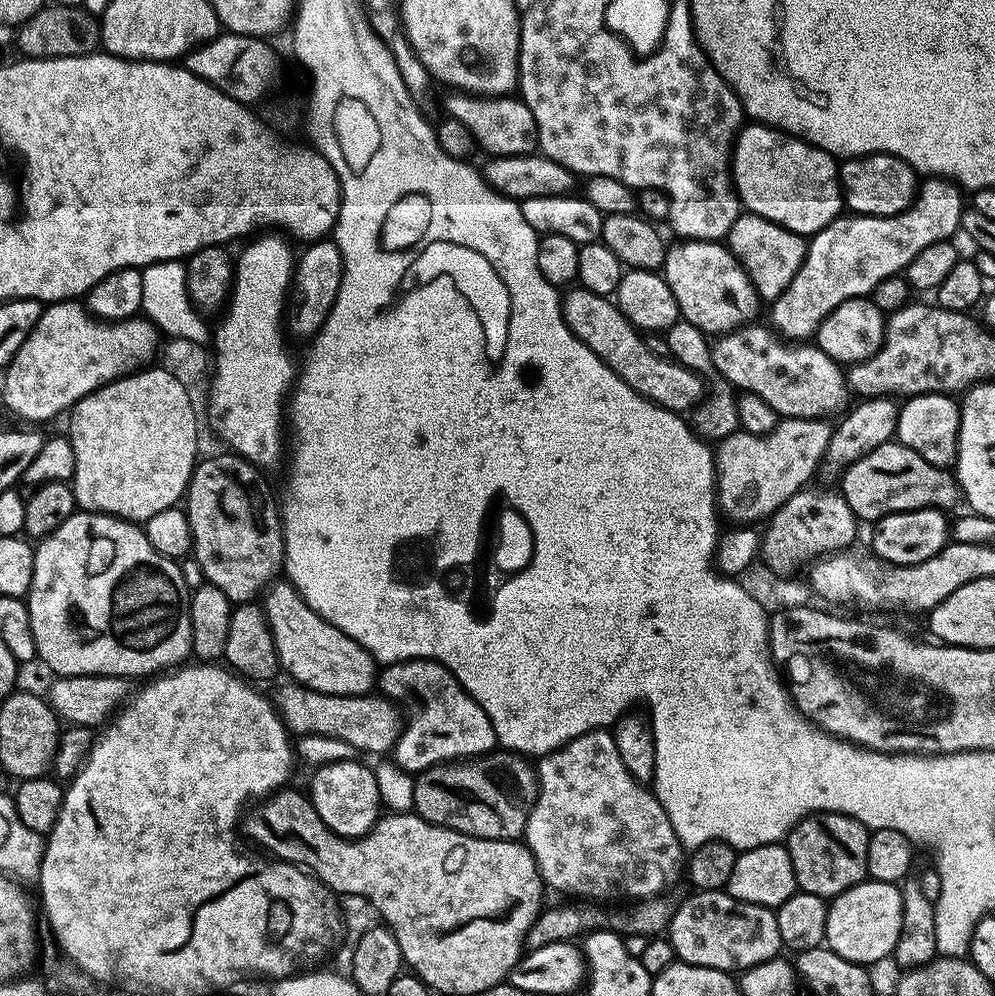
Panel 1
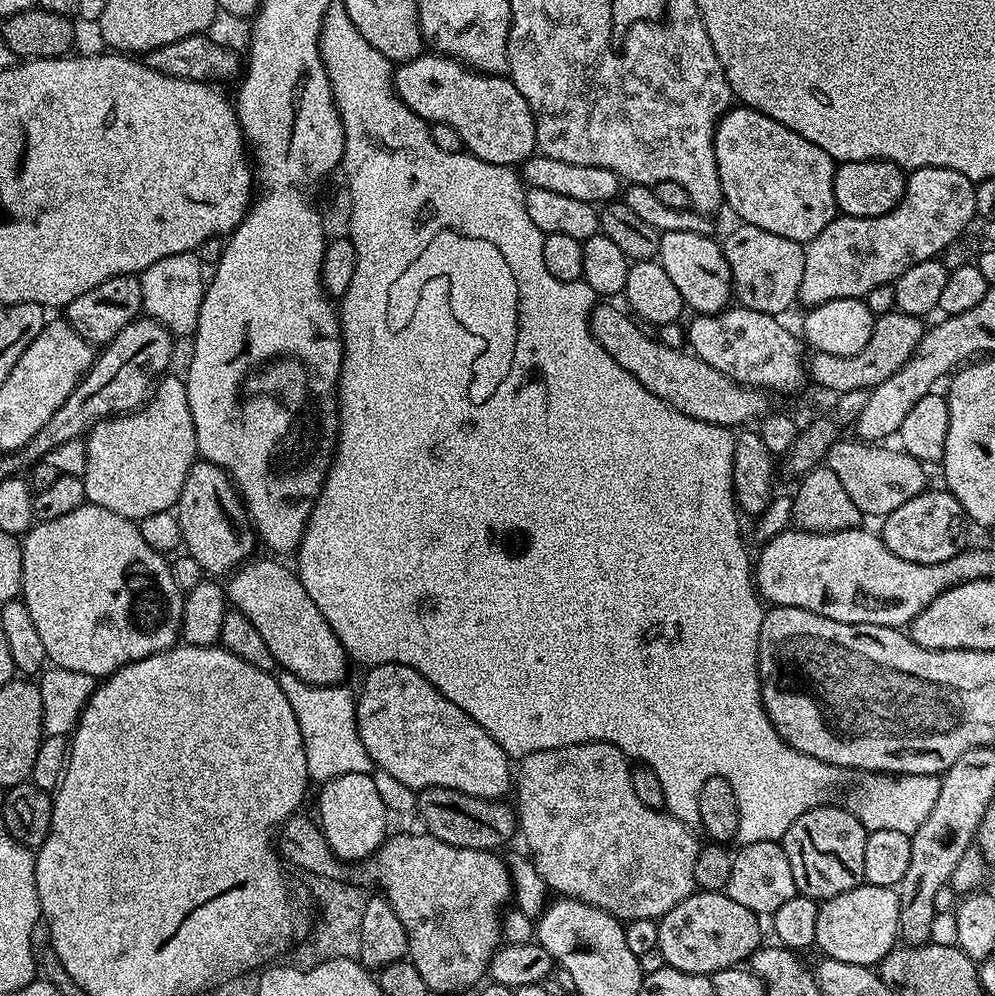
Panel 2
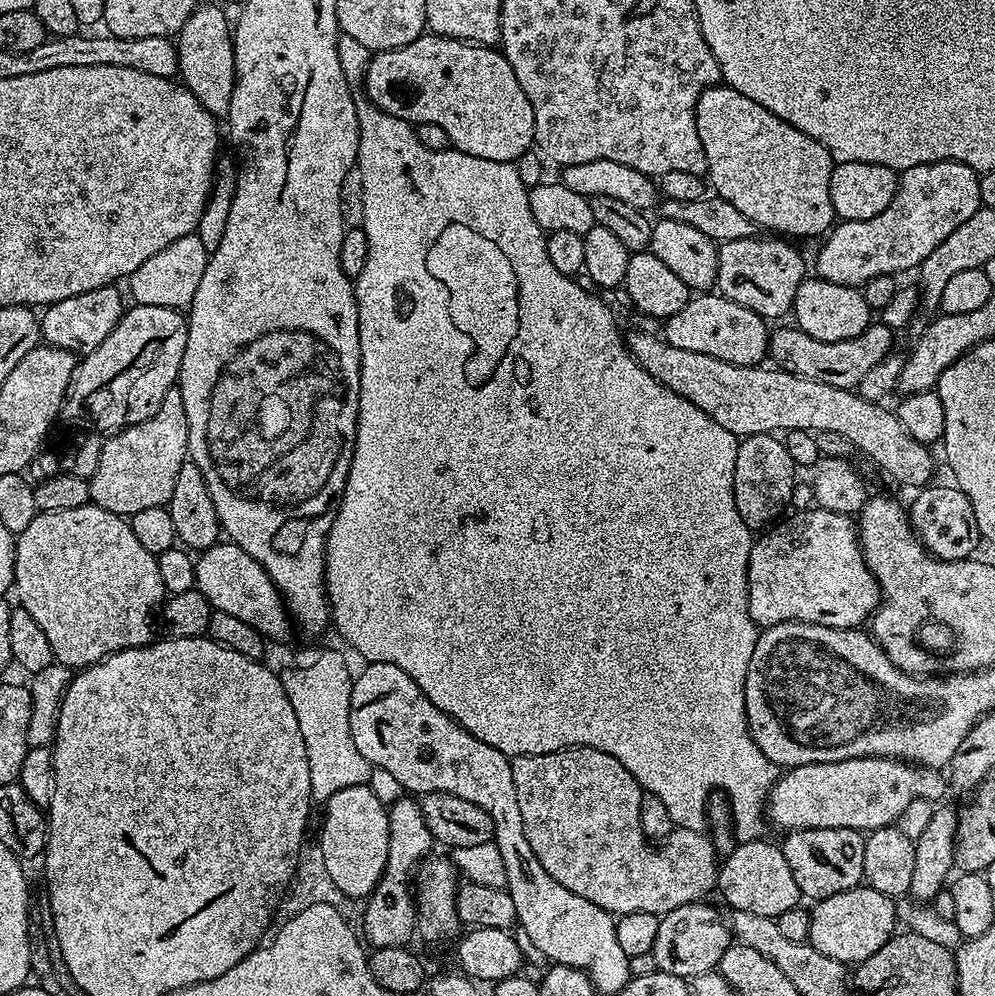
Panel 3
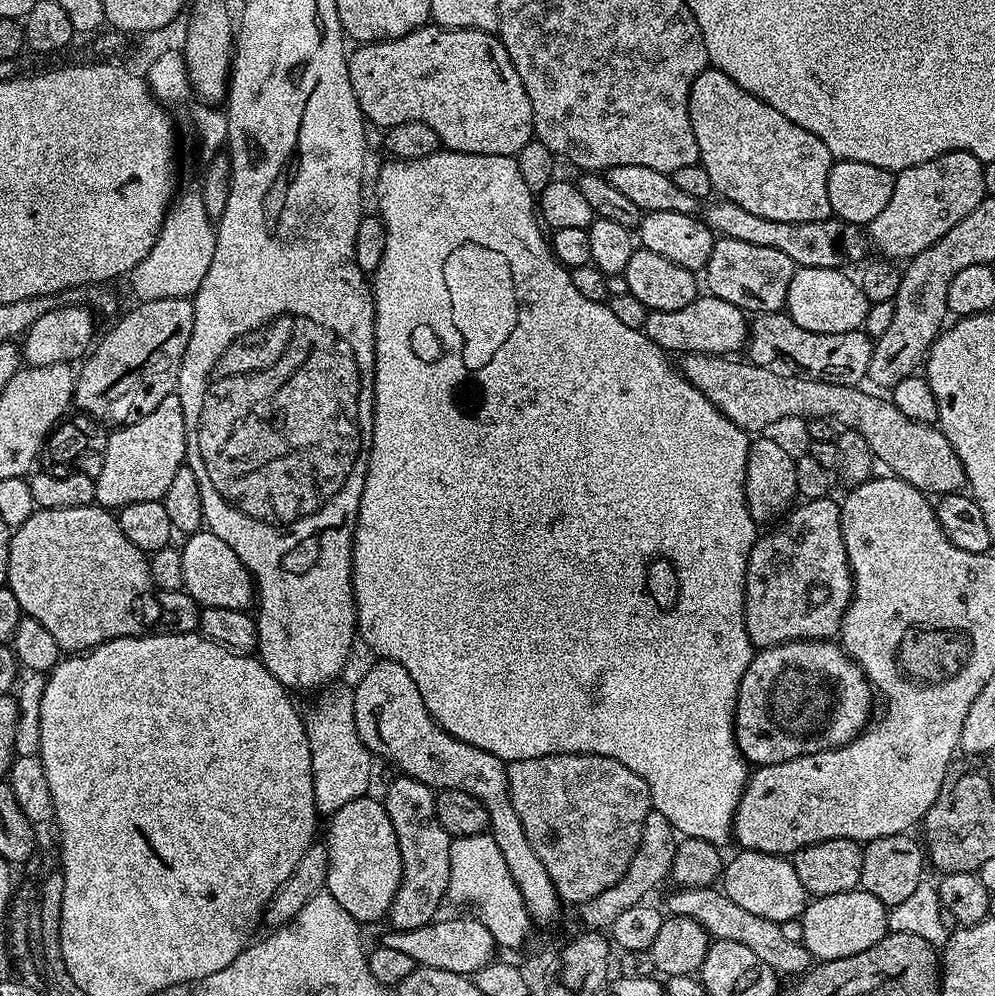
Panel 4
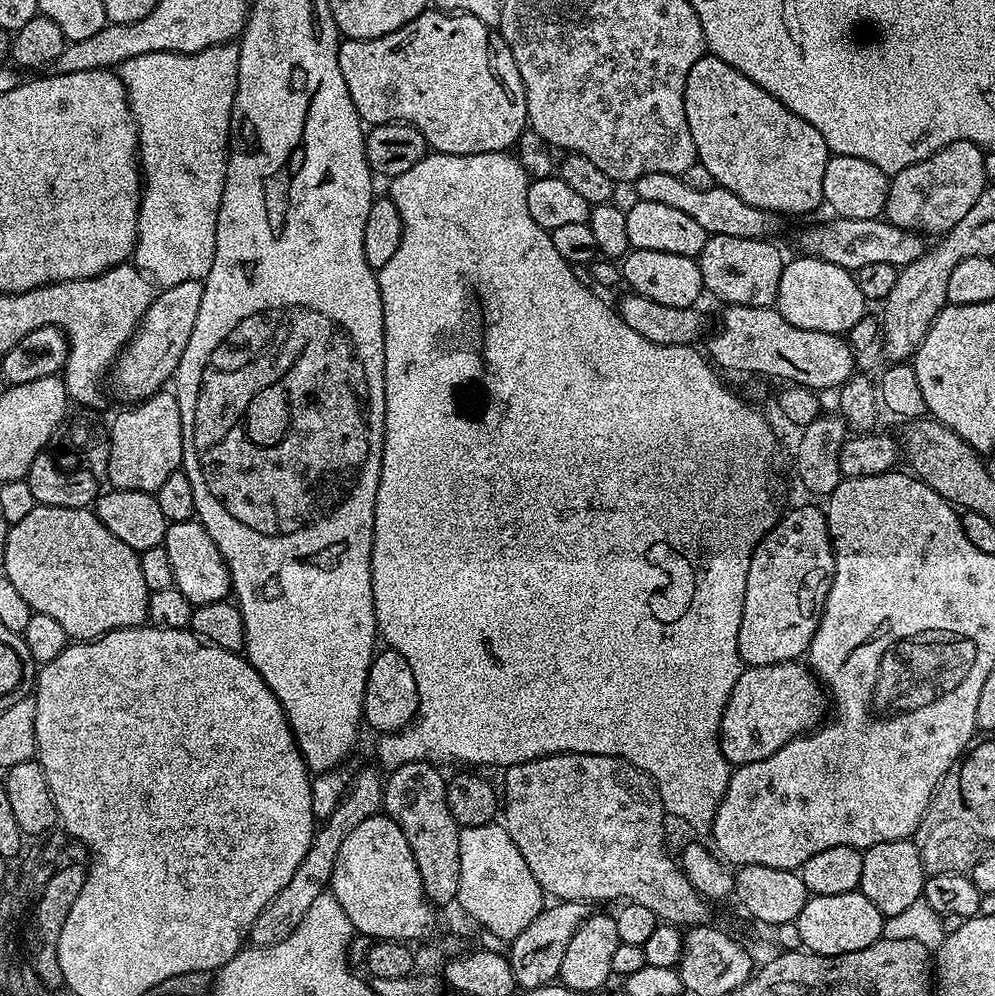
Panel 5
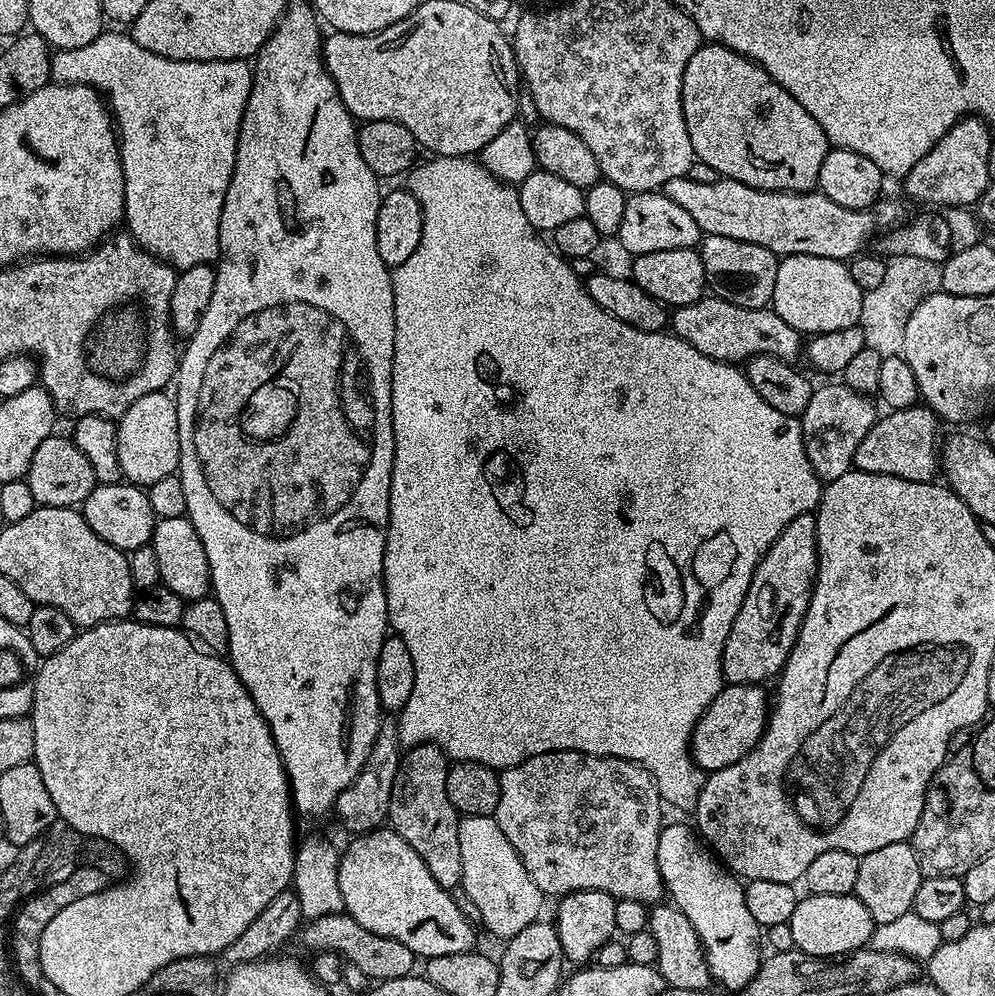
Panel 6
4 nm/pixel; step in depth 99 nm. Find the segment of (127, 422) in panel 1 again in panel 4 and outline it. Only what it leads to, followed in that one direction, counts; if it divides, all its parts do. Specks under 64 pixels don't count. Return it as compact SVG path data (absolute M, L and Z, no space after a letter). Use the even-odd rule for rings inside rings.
M173 394L162 398L158 410L108 432L106 462L102 462L102 474L94 478L96 504L109 510L119 510L134 502L163 500L166 490L170 490L170 482L174 482L174 474L185 467L187 455L182 402Z

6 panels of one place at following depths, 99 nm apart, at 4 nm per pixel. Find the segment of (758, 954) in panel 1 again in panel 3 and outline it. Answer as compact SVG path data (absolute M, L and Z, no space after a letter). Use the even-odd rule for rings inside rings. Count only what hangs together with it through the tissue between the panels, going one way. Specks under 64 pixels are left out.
M697 902L678 906L660 917L658 938L654 938L652 953L659 971L690 978L694 974L713 971L733 940L729 925L720 921L719 914L708 902Z

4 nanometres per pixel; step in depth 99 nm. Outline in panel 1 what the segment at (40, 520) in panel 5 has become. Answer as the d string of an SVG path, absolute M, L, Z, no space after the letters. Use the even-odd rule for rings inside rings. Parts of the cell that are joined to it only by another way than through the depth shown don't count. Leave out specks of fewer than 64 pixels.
M77 510L58 530L43 537L32 553L34 570L26 603L39 663L61 676L151 677L175 669L189 659L190 589L182 582L179 563L154 550L143 527L102 512Z

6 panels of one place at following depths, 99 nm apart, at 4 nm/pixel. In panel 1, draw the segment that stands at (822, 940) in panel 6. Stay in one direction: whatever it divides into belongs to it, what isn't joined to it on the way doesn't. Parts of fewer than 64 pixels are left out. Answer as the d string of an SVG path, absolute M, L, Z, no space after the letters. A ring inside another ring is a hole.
M866 878L850 890L831 897L826 914L824 944L834 954L855 964L873 966L896 951L898 934L902 930L902 898L894 884Z

